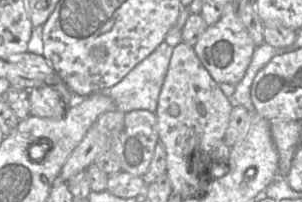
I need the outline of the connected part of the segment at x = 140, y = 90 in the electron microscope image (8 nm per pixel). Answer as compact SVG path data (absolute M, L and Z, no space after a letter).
M161 43L119 83L100 93L114 101L116 111L145 110L155 113L172 53L173 47Z

